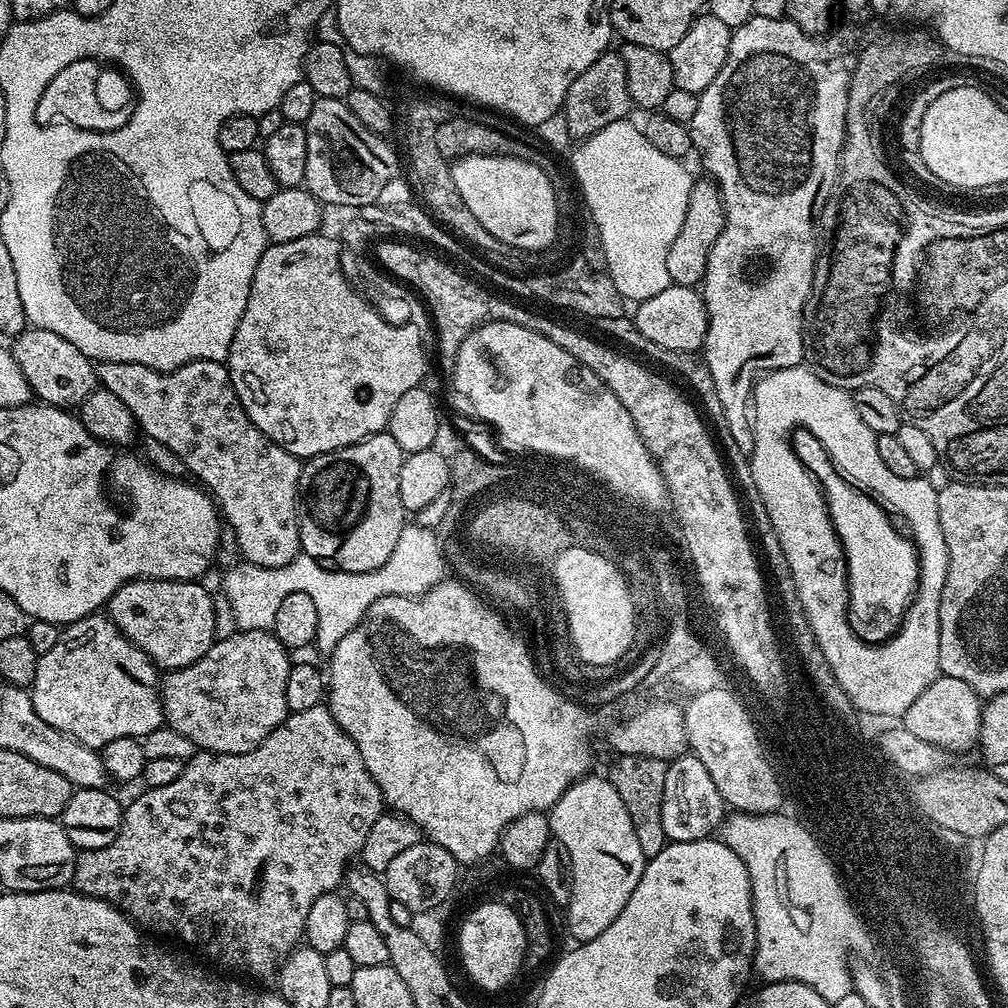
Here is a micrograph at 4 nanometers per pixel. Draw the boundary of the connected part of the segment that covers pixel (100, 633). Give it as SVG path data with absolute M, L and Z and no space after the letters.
M93 614L67 625L67 627L61 631L58 642L56 642L46 654L42 654L38 657L34 682L30 686L32 709L36 711L38 718L42 718L42 722L54 726L54 730L62 730L62 734L66 734L70 738L82 742L86 746L99 750L106 746L106 742L114 742L114 738L130 738L131 736L142 738L146 734L150 734L154 730L158 730L162 727L165 723L164 703L160 701L160 694L157 688L158 676L156 680L156 675L158 675L158 669L156 665L153 664L152 659L121 634L116 623L112 621L111 616L107 614Z

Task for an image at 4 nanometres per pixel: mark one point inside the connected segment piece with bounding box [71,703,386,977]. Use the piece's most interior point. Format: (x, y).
(230, 857)

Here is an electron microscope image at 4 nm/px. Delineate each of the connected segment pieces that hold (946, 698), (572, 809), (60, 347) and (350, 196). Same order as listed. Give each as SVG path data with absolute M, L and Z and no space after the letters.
M941 674L914 698L914 702L910 702L902 717L902 727L910 730L914 738L922 738L922 742L930 742L945 753L960 752L979 741L983 713L982 698L973 688L966 686L962 678Z
M589 774L569 784L547 813L553 837L570 854L572 889L566 912L568 932L576 942L598 938L626 910L626 902L630 902L646 863L642 846L638 846L638 834L634 834L634 822L626 814L626 802L622 802L611 780L596 775Z
M25 327L19 336L11 341L12 357L18 362L18 370L26 374L26 382L32 387L32 395L37 401L53 404L56 408L75 409L98 387L98 368L93 361L50 330Z
M317 98L310 118L304 123L306 130L306 174L303 187L319 200L321 205L339 204L341 206L366 206L376 203L378 194L382 194L382 186L390 182L398 174L396 168L396 152L387 144L385 137L374 130L367 129L347 108L344 100Z

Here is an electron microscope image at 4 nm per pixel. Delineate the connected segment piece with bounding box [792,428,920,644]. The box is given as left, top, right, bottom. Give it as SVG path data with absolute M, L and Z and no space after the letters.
M793 428L792 449L798 454L798 462L820 483L828 516L840 539L848 565L848 625L865 644L882 644L899 632L916 596L916 585L920 583L916 549L911 539L888 521L889 513L873 497L844 479L836 463L829 460L826 446L810 430Z

